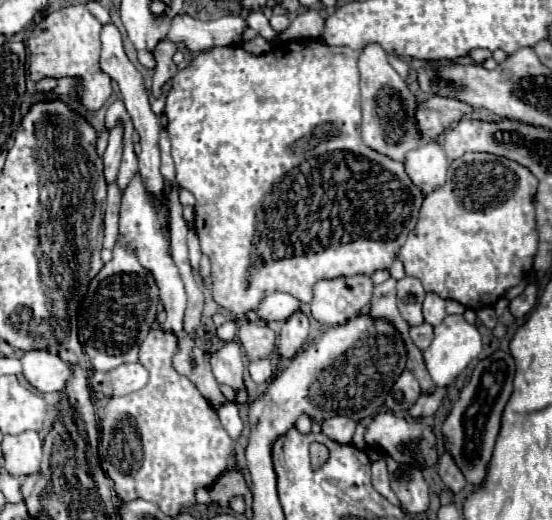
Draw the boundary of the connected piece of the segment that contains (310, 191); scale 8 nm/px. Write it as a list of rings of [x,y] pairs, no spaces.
[[[289,41],[283,45],[279,57],[279,43],[263,55],[251,55],[241,45],[213,47],[201,51],[185,69],[177,71],[171,79],[173,89],[167,95],[165,115],[169,119],[171,155],[175,161],[175,181],[179,187],[189,189],[195,195],[195,233],[201,241],[201,251],[211,259],[211,293],[217,305],[223,309],[243,315],[255,311],[263,297],[275,291],[289,293],[303,303],[313,299],[313,287],[323,279],[351,277],[351,275],[373,275],[379,269],[389,269],[397,259],[397,253],[419,219],[423,203],[421,189],[409,179],[403,163],[393,161],[387,155],[367,147],[361,139],[361,105],[359,105],[359,61],[361,51],[351,47],[329,47],[323,41]]]

